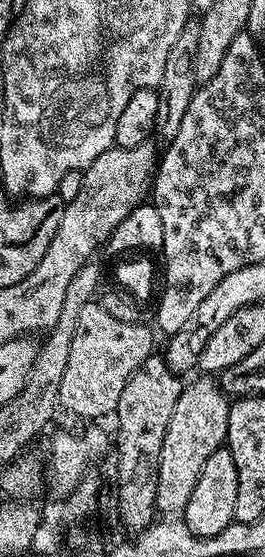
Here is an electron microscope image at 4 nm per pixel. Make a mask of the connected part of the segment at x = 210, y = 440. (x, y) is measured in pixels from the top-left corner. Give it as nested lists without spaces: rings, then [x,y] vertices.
[[[198,378],[202,379],[194,379],[183,386],[180,401],[176,401],[176,409],[172,409],[168,433],[164,433],[164,445],[160,449],[154,506],[166,517],[178,517],[185,512],[188,497],[192,497],[192,489],[196,489],[196,481],[204,469],[204,461],[208,461],[208,457],[212,457],[212,453],[225,444],[228,433],[231,400],[215,380],[214,383],[210,380],[213,378]]]

